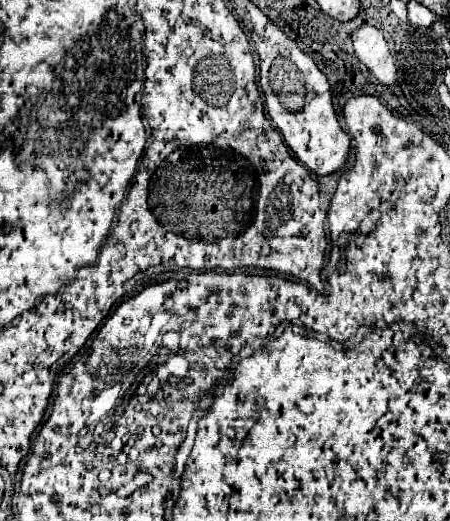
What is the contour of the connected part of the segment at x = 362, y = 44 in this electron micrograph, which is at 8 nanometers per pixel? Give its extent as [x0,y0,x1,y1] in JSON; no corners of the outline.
[353,25,397,85]

